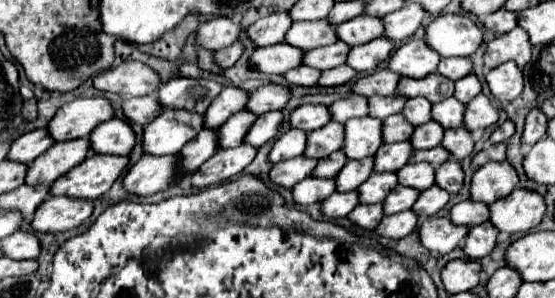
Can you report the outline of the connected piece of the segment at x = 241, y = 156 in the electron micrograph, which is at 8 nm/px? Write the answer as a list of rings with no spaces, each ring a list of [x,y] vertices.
[[[244,143],[234,149],[220,149],[192,175],[192,187],[204,189],[206,185],[222,183],[238,175],[246,165],[252,163],[252,159],[256,157],[256,151],[258,151],[256,147],[244,145]]]

